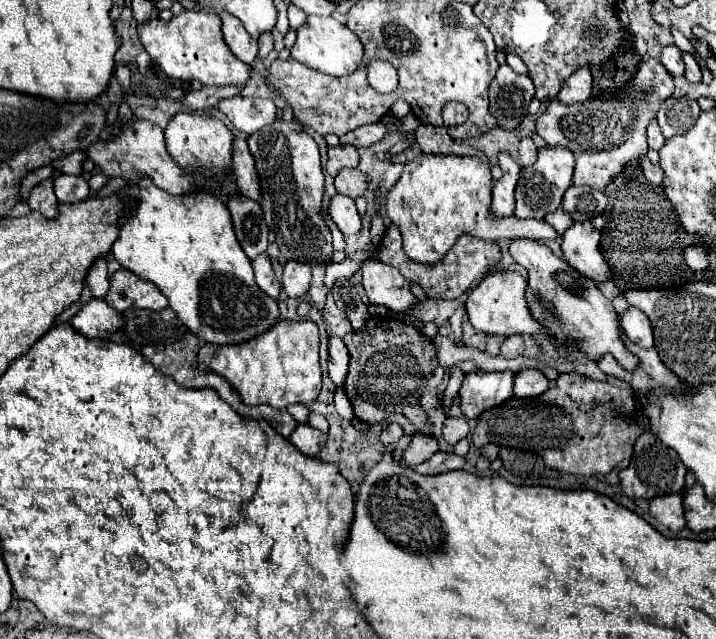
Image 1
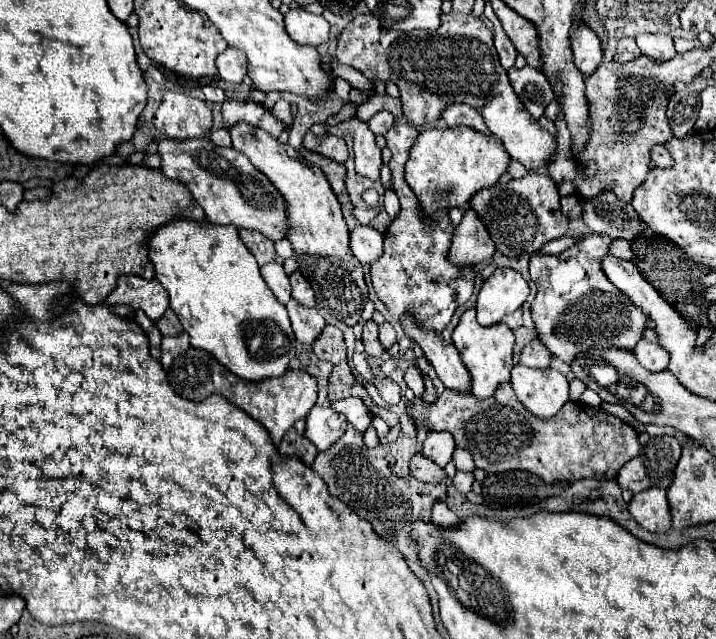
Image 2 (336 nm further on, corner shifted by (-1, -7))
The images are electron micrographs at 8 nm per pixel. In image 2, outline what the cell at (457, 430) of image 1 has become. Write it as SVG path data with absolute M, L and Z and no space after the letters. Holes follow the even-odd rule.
M431 432L431 434L427 434L427 438L423 442L421 454L431 458L437 466L445 468L445 464L451 460L453 450L455 450L455 442L453 442L451 434L447 434L447 432Z

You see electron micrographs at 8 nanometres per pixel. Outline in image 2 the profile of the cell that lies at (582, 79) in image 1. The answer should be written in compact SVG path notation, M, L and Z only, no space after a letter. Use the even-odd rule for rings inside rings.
M573 26L571 48L575 56L575 66L581 70L585 78L591 76L599 68L603 56L599 38L587 26Z

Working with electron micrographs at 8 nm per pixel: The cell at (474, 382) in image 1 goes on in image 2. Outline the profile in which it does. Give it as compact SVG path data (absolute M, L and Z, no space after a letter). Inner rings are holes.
M467 308L465 314L461 316L457 328L453 330L453 344L459 350L465 366L471 372L473 378L473 386L471 386L471 394L477 398L489 398L493 396L497 384L507 382L509 380L509 372L513 368L513 344L515 344L515 336L509 330L507 324L499 322L493 326L481 326L475 320L475 308Z

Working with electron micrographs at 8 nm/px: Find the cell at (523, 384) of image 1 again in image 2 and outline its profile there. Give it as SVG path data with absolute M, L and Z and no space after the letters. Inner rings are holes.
M513 366L511 384L519 402L539 418L555 416L569 402L569 380L553 370Z

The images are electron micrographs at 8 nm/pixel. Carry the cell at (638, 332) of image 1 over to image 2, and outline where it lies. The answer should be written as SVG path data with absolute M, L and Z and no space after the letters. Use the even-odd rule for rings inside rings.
M641 340L637 344L637 348L635 348L635 356L641 362L641 366L647 368L649 372L663 372L663 370L667 370L669 354L659 344L651 344L647 340Z

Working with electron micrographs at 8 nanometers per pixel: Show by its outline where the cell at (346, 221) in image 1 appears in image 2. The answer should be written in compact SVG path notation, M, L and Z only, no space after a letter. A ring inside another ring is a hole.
M371 226L351 230L351 250L361 264L373 264L383 254L383 234Z

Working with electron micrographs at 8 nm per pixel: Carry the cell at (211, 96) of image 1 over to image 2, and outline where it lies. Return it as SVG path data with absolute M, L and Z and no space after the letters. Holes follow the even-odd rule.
M449 12L441 18L439 30L423 32L421 40L411 40L409 34L381 28L373 14L359 14L341 30L335 58L341 64L349 64L363 72L371 80L379 78L381 82L395 82L399 86L403 114L413 126L431 124L439 118L443 108L465 102L483 114L489 132L505 144L513 160L521 162L527 170L547 166L555 156L557 142L525 110L513 92L507 70L499 64L493 46L493 32L471 14Z

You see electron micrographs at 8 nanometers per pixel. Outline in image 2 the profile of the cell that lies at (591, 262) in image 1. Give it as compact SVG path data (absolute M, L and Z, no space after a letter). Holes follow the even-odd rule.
M589 234L561 254L533 254L529 260L531 280L537 284L537 296L531 304L537 340L565 364L571 364L581 354L607 350L609 346L633 352L647 328L649 318L635 308L635 304L615 288L601 270L599 262L603 254L609 252L609 244L611 238L607 234Z

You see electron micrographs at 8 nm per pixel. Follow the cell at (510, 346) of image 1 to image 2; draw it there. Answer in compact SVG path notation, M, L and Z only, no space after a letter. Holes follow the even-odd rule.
M539 340L527 344L519 356L519 364L525 364L529 368L549 368L549 362L551 362L551 352Z

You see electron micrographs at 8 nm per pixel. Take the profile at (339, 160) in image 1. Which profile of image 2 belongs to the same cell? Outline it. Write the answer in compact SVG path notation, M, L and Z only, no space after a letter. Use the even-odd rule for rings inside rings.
M307 132L303 138L303 146L311 152L323 154L335 162L345 162L347 160L347 146L341 136L315 136L313 132Z

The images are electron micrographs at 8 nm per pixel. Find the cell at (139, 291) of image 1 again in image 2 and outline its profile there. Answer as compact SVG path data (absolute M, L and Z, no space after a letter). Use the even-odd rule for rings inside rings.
M121 276L115 290L107 296L107 302L143 310L153 322L157 322L169 308L169 294L155 278L145 280L141 276Z

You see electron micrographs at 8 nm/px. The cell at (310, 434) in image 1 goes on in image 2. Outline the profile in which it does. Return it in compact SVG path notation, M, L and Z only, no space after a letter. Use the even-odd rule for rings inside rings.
M313 406L311 412L307 414L307 430L305 436L319 448L325 450L327 446L335 444L345 428L347 428L347 420L343 414L335 412L331 406L329 408L321 408L321 406Z

